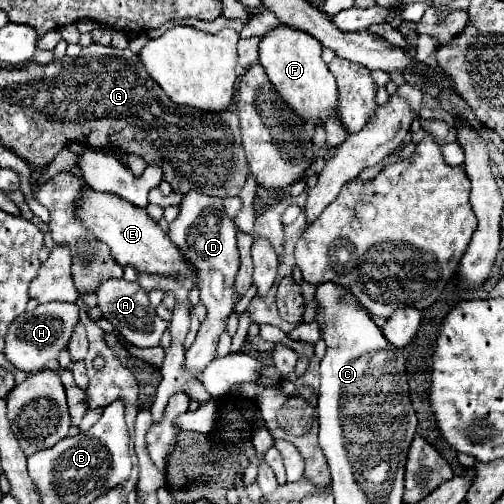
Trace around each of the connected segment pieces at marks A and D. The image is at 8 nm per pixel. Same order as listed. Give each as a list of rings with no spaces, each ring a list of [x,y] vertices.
[[[107,280],[103,282],[103,288],[97,290],[97,300],[103,316],[123,334],[123,338],[137,348],[153,348],[159,346],[159,340],[163,332],[169,328],[169,322],[159,318],[155,308],[151,312],[149,296],[147,292],[137,284],[137,282],[127,282],[127,280]]]
[[[189,192],[185,194],[181,202],[181,212],[175,222],[171,222],[167,236],[179,250],[183,250],[183,256],[197,274],[197,288],[201,292],[201,302],[207,308],[207,318],[201,322],[201,330],[197,334],[195,344],[185,352],[187,370],[193,374],[199,374],[207,368],[207,364],[215,358],[219,336],[225,332],[227,318],[235,312],[235,304],[239,302],[239,294],[235,292],[235,276],[239,272],[239,250],[237,250],[237,226],[231,218],[223,214],[223,200],[211,198],[201,192]]]

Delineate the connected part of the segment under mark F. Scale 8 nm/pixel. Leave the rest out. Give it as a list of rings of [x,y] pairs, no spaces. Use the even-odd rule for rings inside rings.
[[[277,26],[269,30],[259,42],[259,62],[265,68],[269,80],[279,90],[281,98],[305,120],[327,120],[337,116],[337,86],[327,64],[321,60],[323,46],[317,38],[291,26]]]

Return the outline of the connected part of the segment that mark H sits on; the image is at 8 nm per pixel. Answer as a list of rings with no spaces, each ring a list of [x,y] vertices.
[[[67,302],[39,304],[33,312],[25,312],[19,318],[15,318],[15,322],[11,322],[11,326],[7,328],[3,354],[17,370],[29,374],[35,370],[43,370],[49,360],[59,358],[59,352],[67,346],[77,322],[79,322],[77,304],[67,304]]]

